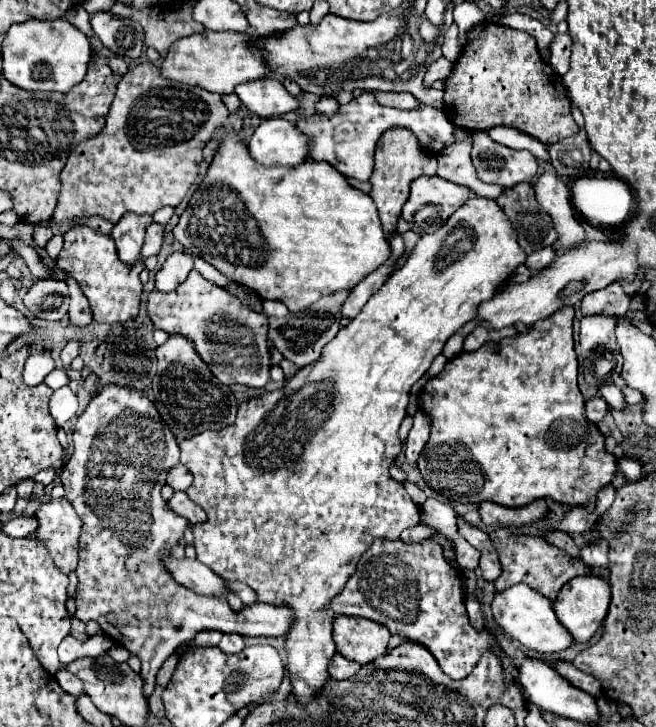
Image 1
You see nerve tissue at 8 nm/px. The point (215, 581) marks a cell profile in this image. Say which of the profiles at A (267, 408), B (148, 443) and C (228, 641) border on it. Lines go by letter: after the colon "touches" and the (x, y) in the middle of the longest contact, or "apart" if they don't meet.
A: touches (212, 569)
B: touches (197, 592)
C: apart

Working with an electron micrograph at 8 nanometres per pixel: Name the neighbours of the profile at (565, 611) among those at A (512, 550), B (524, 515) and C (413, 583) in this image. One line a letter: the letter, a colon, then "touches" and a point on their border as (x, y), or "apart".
A: touches (567, 582)
B: apart
C: apart

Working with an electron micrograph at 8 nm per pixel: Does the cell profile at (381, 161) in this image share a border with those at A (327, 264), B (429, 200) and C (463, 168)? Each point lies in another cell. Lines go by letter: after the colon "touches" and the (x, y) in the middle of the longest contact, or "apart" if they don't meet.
A: touches (378, 216)
B: touches (409, 190)
C: touches (437, 163)

